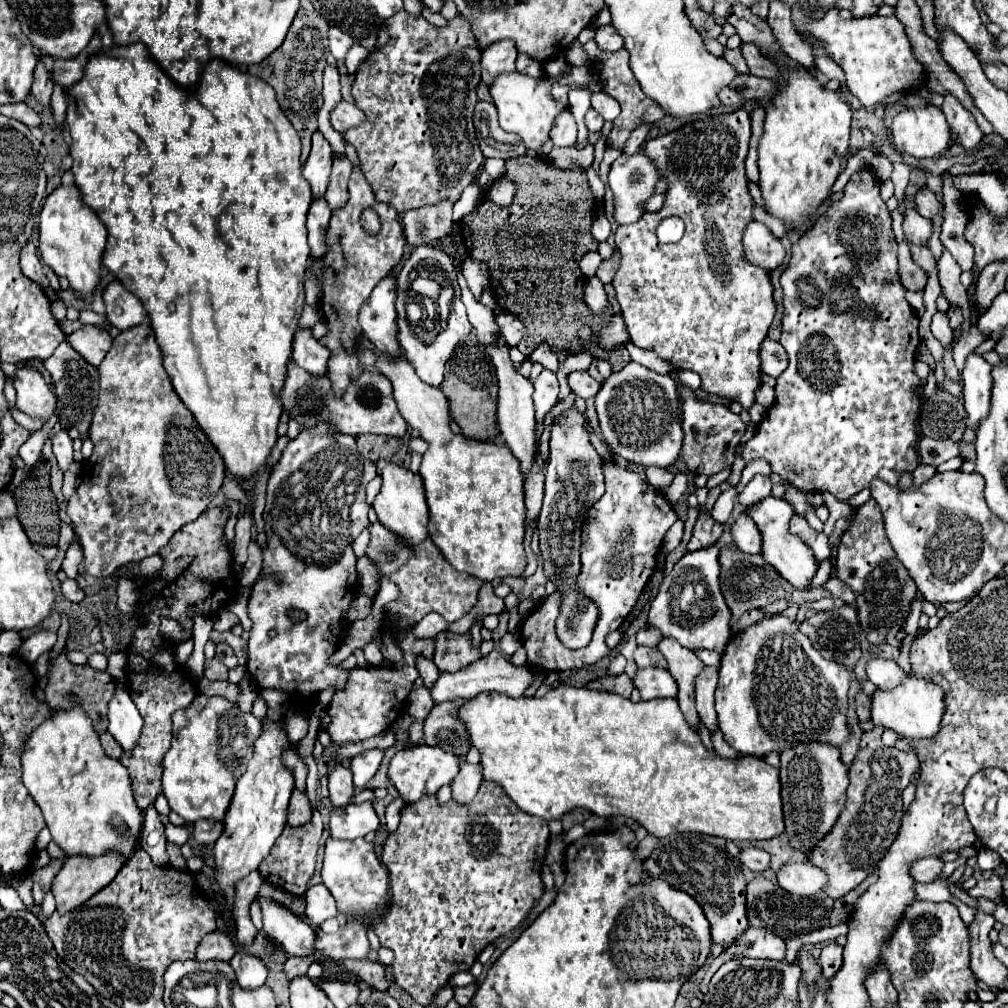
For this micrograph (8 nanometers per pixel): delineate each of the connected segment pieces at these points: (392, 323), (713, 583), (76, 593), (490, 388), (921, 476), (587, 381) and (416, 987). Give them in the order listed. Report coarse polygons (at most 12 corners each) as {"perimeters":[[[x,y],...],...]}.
{"perimeters":[[[386,276],[358,314],[378,350],[398,352],[396,280]],[[718,546],[684,554],[648,622],[688,650],[722,652],[730,610]],[[76,580],[62,582],[62,594],[70,602],[82,602],[84,592]],[[472,334],[440,386],[466,438],[496,436],[498,378]],[[918,464],[914,470],[914,486],[924,484],[936,474],[936,466]],[[588,372],[568,374],[568,386],[576,396],[588,400],[602,384]],[[484,782],[382,848],[396,984],[428,1006],[544,892],[548,822]]]}

